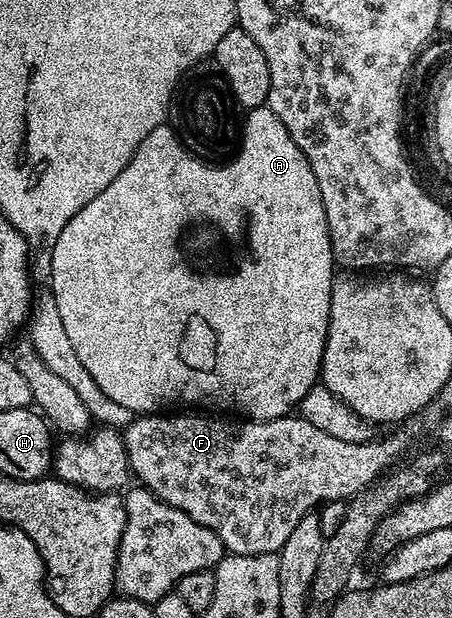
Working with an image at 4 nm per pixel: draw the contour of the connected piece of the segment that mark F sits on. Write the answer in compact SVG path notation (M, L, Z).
M143 413L122 428L131 474L158 499L173 505L173 509L181 509L181 513L193 517L205 529L213 529L233 555L276 554L285 545L289 533L297 529L301 517L334 499L350 500L384 474L415 439L413 432L395 429L384 439L372 437L365 443L341 441L317 429L317 425L309 425L309 421L295 413L258 421L167 414L171 413Z

